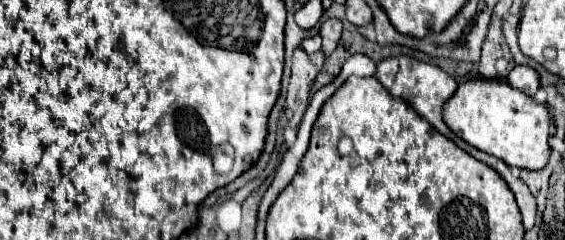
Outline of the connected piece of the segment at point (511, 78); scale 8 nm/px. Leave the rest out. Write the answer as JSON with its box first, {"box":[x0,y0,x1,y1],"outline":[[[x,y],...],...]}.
{"box":[508,65,540,97],"outline":[[[516,65],[510,75],[508,75],[508,83],[514,87],[514,89],[520,89],[524,91],[526,95],[534,97],[536,91],[540,89],[540,81],[538,81],[538,73],[528,67],[528,65]]]}

